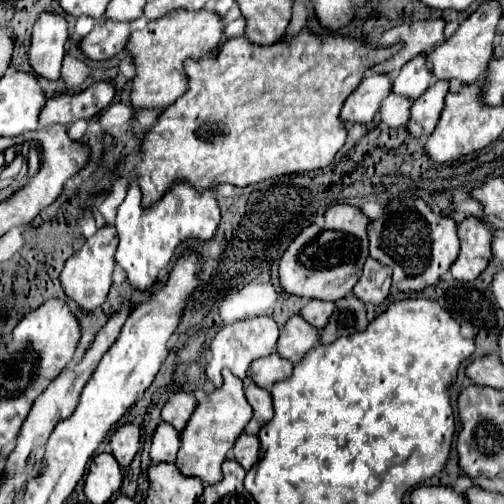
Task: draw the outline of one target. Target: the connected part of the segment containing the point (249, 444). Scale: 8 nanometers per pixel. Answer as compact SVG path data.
M240 434L234 450L232 450L234 458L242 464L242 468L248 472L258 460L260 460L260 438L258 436L250 436L250 434Z

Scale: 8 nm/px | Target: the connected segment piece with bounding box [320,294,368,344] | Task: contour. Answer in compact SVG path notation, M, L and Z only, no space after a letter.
M348 294L342 300L336 302L336 310L328 322L328 326L320 332L320 342L330 344L340 336L350 336L368 326L366 318L368 310L362 300L356 300L356 296Z

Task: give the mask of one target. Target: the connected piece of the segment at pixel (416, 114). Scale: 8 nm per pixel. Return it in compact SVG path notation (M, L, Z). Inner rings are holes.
M438 80L418 100L414 100L414 104L410 108L410 120L406 124L406 132L412 138L430 136L434 132L440 112L444 108L446 94L448 94L448 82Z

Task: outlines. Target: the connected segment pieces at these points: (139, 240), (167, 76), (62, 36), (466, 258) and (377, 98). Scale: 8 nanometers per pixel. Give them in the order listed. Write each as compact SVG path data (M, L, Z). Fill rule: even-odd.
M132 182L124 202L118 208L114 224L120 240L116 248L116 264L122 266L132 288L148 290L156 284L160 270L170 264L178 246L188 242L208 242L216 236L220 224L220 210L216 194L212 190L196 192L196 188L192 188L190 184L172 186L172 190L148 210L140 206L140 200L140 188L136 182Z
M208 10L170 12L168 16L162 16L156 22L148 22L144 28L132 30L126 44L126 52L130 54L136 66L136 74L132 78L132 90L130 90L132 108L136 112L164 110L168 104L178 100L188 88L182 62L186 58L198 60L210 54L222 42L222 32L224 32L224 20Z
M40 14L32 28L32 40L28 48L28 62L36 76L44 76L46 80L60 78L66 38L68 28L60 14Z
M468 216L458 226L460 238L460 254L452 264L450 272L460 282L470 282L480 276L480 272L492 260L492 228L484 220L484 216Z
M364 74L362 84L346 98L340 118L344 122L372 122L380 108L380 102L390 92L390 80L386 74Z

